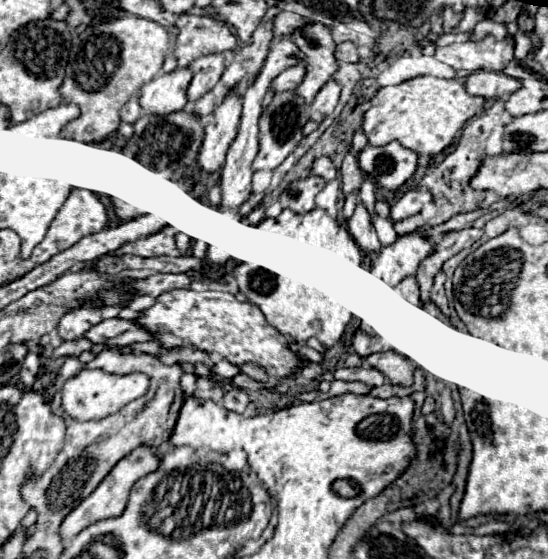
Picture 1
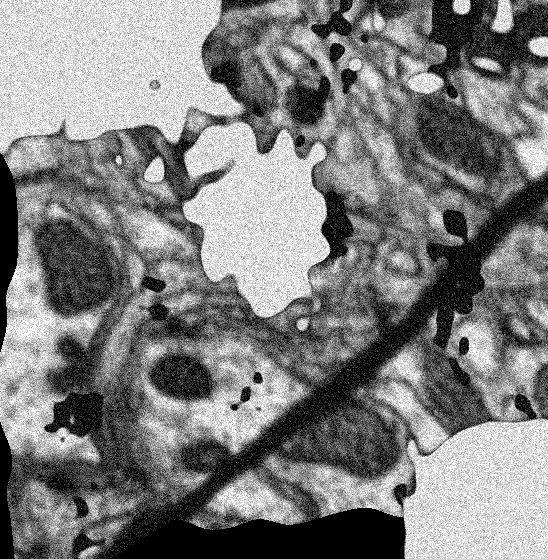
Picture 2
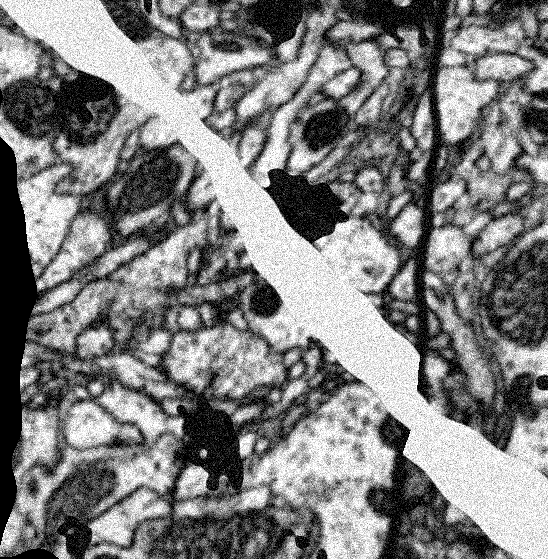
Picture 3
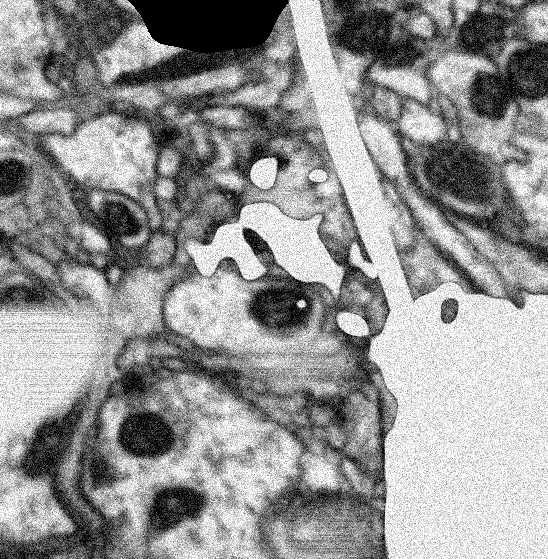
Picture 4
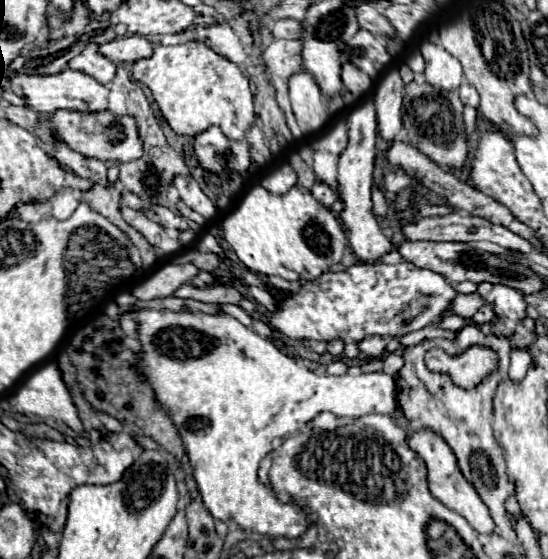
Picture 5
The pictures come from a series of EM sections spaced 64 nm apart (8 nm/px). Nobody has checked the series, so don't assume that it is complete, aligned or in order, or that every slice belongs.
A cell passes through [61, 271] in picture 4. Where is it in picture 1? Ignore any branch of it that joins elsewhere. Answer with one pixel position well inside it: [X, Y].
[395, 263]

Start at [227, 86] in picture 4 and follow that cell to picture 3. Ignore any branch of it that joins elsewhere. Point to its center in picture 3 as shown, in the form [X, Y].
[341, 33]

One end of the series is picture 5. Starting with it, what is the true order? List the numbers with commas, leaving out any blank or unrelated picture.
5, 1, 3, 2, 4

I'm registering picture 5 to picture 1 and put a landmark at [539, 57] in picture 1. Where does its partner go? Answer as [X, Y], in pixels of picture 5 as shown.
[90, 17]

